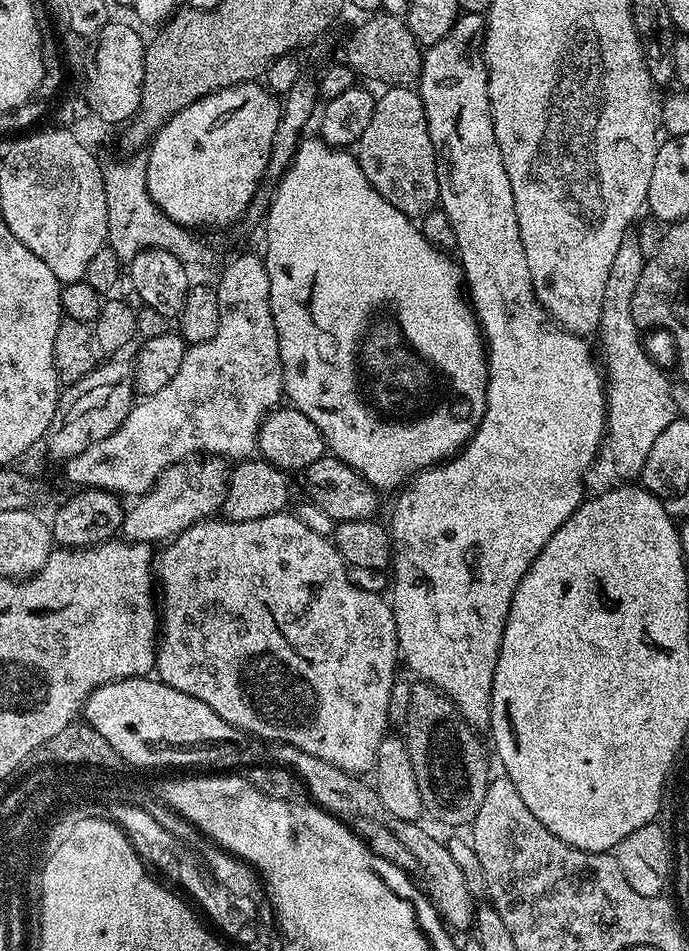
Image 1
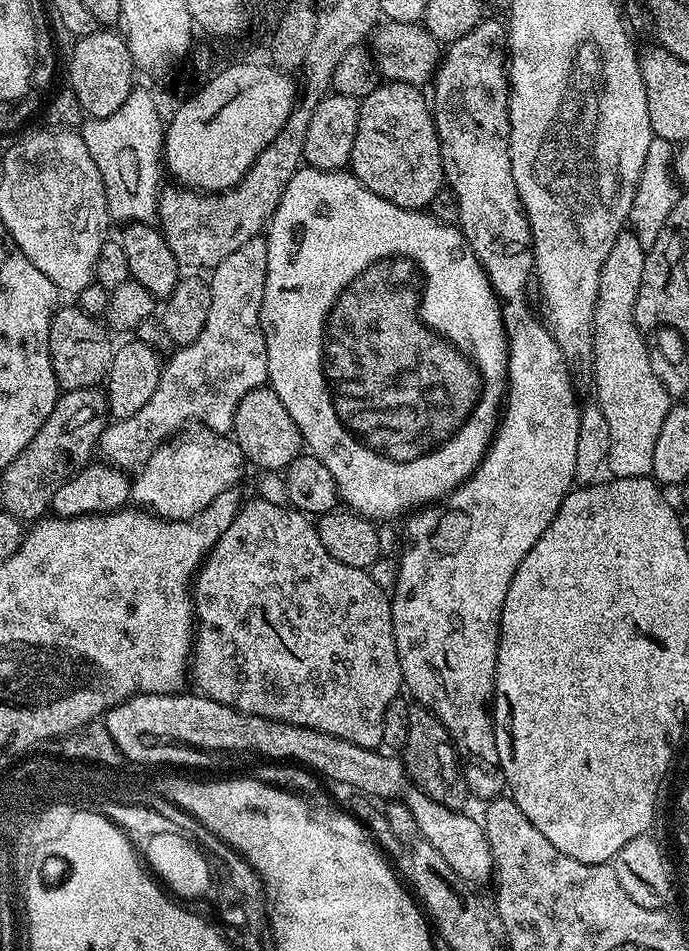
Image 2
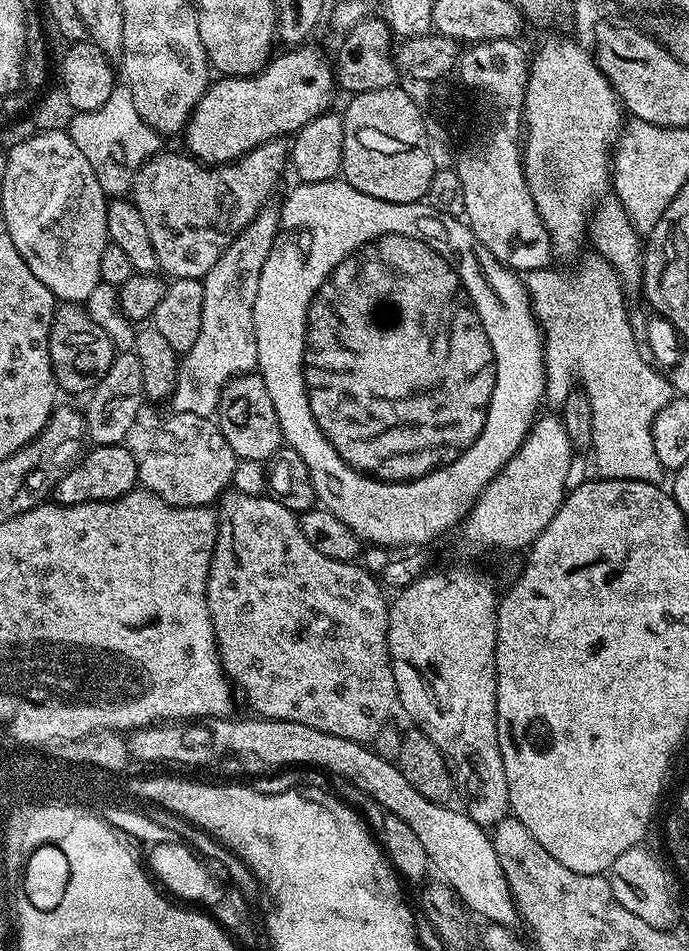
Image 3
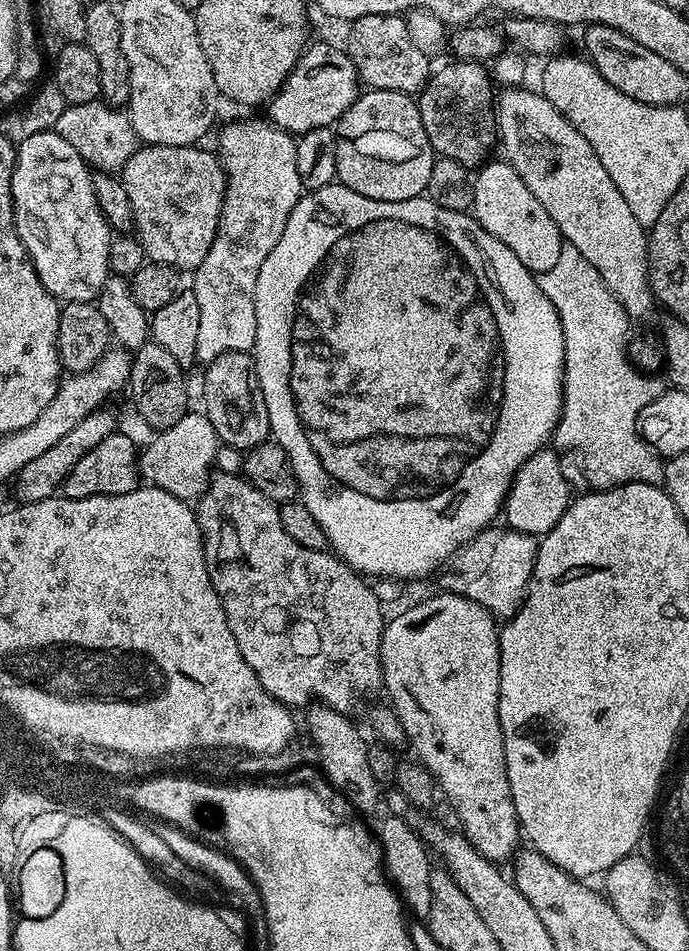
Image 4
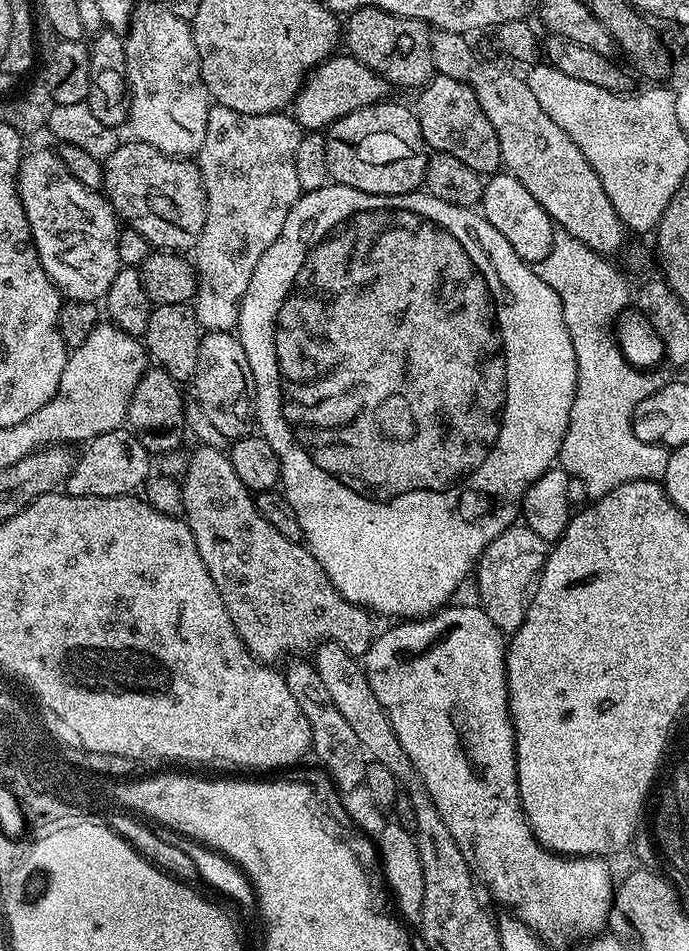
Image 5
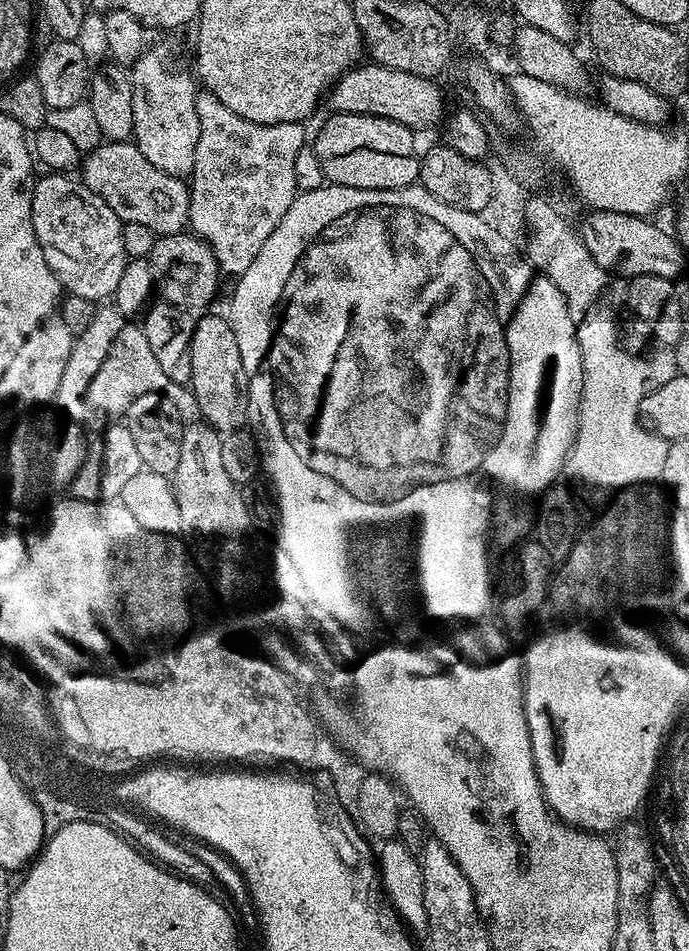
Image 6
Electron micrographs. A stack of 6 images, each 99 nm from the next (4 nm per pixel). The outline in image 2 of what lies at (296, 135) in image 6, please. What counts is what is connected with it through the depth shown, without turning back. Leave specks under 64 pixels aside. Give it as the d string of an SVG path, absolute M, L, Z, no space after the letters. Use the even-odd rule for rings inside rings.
M259 235L238 246L234 254L226 254L226 258L222 258L222 262L218 262L211 269L212 280L207 281L210 310L202 334L198 334L194 343L177 347L167 357L166 363L160 369L158 390L154 390L150 402L146 402L146 406L142 406L138 414L109 423L105 427L98 445L99 455L104 455L101 456L103 463L119 470L139 469L160 444L193 425L204 425L221 434L231 433L238 402L242 402L242 398L246 398L246 394L250 394L255 388L263 388L268 384L266 342L260 321L267 265L268 241L263 235Z

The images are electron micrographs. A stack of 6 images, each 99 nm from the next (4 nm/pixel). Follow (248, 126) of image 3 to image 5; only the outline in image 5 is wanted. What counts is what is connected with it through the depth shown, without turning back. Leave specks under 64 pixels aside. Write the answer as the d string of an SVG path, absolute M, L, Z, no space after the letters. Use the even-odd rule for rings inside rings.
M340 55L329 56L305 78L294 101L294 115L301 129L327 130L338 118L389 99L390 85L387 80L374 70L370 70L370 66L355 60L352 55Z

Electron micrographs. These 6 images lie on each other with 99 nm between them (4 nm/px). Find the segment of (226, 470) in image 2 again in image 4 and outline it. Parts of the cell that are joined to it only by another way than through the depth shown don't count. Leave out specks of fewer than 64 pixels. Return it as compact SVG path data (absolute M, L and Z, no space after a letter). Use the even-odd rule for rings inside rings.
M192 410L172 427L159 431L138 458L138 470L149 485L166 490L180 500L193 501L204 492L220 445L213 424L204 413Z

